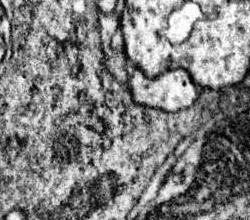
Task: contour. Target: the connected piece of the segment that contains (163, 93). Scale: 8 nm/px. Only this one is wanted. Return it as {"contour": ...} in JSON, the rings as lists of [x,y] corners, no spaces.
{"contour":[[[181,68],[167,70],[163,76],[153,80],[149,80],[141,70],[135,70],[129,78],[129,90],[135,104],[159,108],[165,112],[189,108],[199,96],[191,76]]]}

